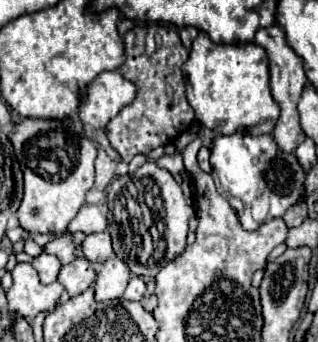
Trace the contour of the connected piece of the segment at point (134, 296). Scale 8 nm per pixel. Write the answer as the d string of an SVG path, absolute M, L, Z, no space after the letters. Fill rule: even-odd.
M134 276L134 278L128 282L128 286L126 286L124 298L126 298L126 300L142 300L144 290L146 290L144 280L142 280L142 278L138 278L138 276Z

